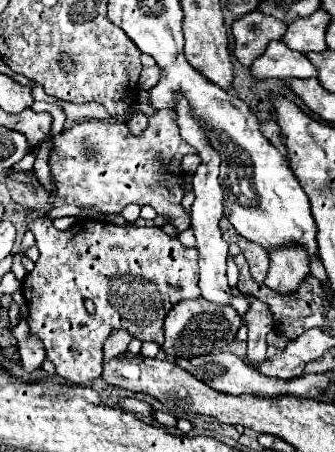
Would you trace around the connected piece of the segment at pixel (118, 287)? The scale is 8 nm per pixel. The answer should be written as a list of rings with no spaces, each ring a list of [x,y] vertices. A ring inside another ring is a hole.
[[[37,217],[37,219],[31,219],[27,221],[27,227],[29,231],[35,235],[37,239],[37,249],[41,251],[41,257],[39,261],[35,263],[35,269],[23,279],[23,285],[21,285],[21,291],[23,291],[23,297],[29,305],[29,331],[39,337],[43,341],[43,347],[45,347],[45,353],[47,353],[47,359],[55,365],[57,373],[67,379],[69,383],[75,383],[75,385],[85,385],[85,383],[91,383],[93,379],[97,379],[101,375],[101,369],[103,369],[103,343],[105,339],[115,331],[115,329],[127,329],[127,333],[133,337],[133,339],[139,339],[139,341],[155,341],[155,343],[163,343],[163,319],[165,315],[179,303],[179,301],[185,301],[185,299],[199,299],[201,297],[201,289],[197,285],[197,273],[199,273],[199,267],[197,267],[197,249],[195,247],[185,247],[177,237],[169,237],[167,233],[163,233],[161,227],[131,227],[131,229],[125,229],[125,227],[117,227],[117,225],[111,225],[111,223],[103,223],[103,221],[95,221],[95,219],[83,219],[79,221],[77,225],[73,225],[71,229],[67,231],[59,231],[53,221],[49,217]],[[85,299],[91,299],[95,303],[95,313],[89,315],[85,311],[85,305],[83,301]]]

